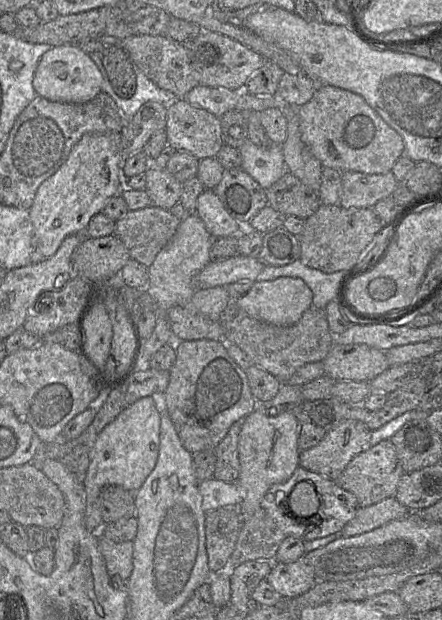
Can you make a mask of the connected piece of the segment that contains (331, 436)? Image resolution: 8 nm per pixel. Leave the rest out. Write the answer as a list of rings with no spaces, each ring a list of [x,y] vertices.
[[[342,420],[317,445],[300,451],[299,466],[335,480],[357,454],[370,446],[371,434],[362,421]]]

